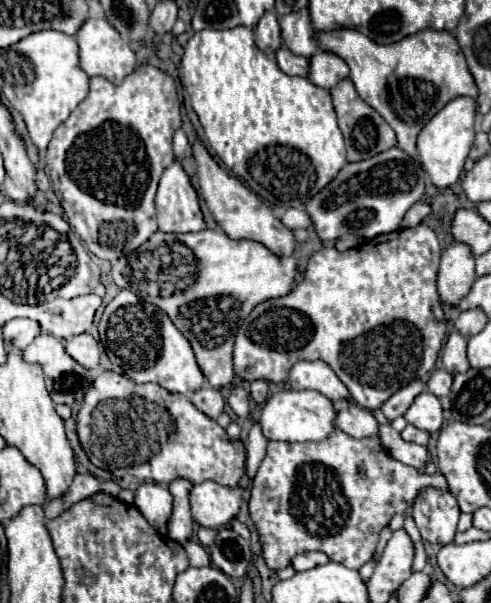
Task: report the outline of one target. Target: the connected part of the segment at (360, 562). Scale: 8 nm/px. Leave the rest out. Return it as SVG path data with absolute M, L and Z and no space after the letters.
M335 429L317 443L269 441L249 499L263 559L269 569L277 571L285 569L297 553L321 551L331 561L361 569L375 553L379 531L395 513L403 515L415 501L415 493L427 485L449 489L441 473L427 475L395 461L377 435L355 439Z

